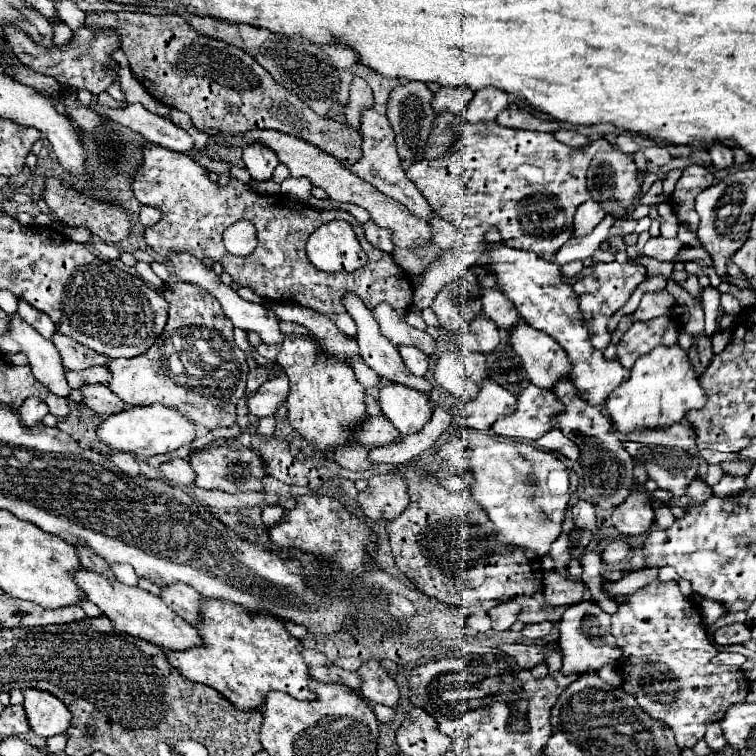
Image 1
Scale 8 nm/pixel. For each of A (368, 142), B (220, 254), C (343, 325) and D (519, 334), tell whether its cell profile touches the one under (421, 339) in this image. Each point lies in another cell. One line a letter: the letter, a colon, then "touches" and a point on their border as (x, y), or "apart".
A: apart
B: touches (391, 307)
C: apart
D: apart

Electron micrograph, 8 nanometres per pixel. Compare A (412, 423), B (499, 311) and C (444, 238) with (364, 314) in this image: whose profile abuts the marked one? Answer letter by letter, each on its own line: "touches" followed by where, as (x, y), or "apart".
A: touches (407, 387)
B: apart
C: apart

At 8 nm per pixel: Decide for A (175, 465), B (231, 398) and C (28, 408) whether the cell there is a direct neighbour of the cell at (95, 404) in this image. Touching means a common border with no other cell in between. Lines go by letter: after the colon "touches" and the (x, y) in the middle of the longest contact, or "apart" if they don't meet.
A: apart
B: touches (117, 394)
C: apart

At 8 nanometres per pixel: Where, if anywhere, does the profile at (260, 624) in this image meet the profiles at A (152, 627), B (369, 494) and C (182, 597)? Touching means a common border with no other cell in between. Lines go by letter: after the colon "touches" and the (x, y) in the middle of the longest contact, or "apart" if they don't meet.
A: touches (192, 647)
B: apart
C: touches (201, 613)

